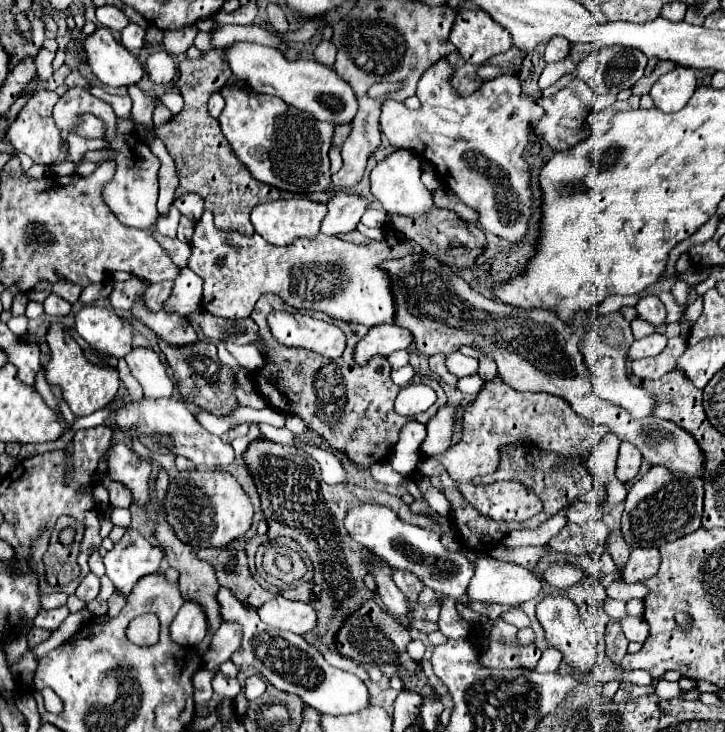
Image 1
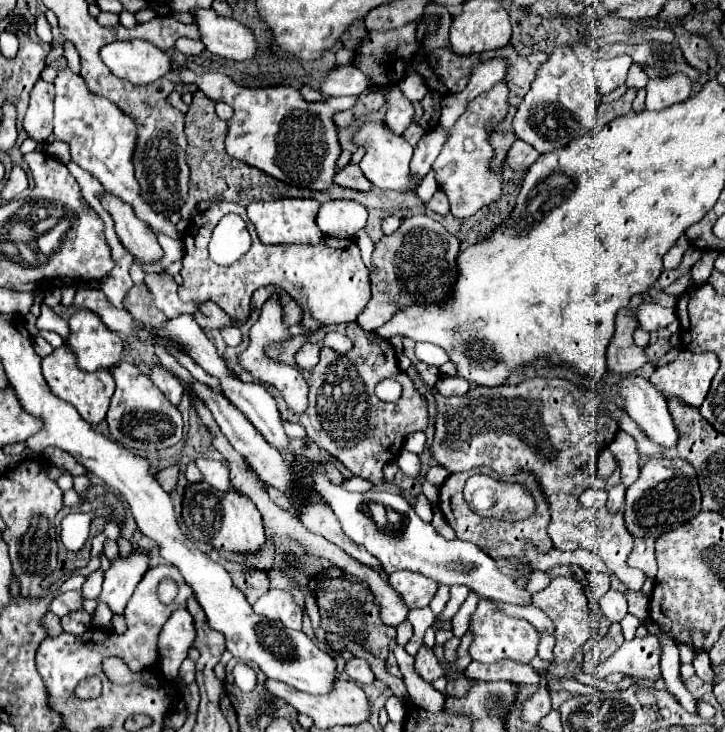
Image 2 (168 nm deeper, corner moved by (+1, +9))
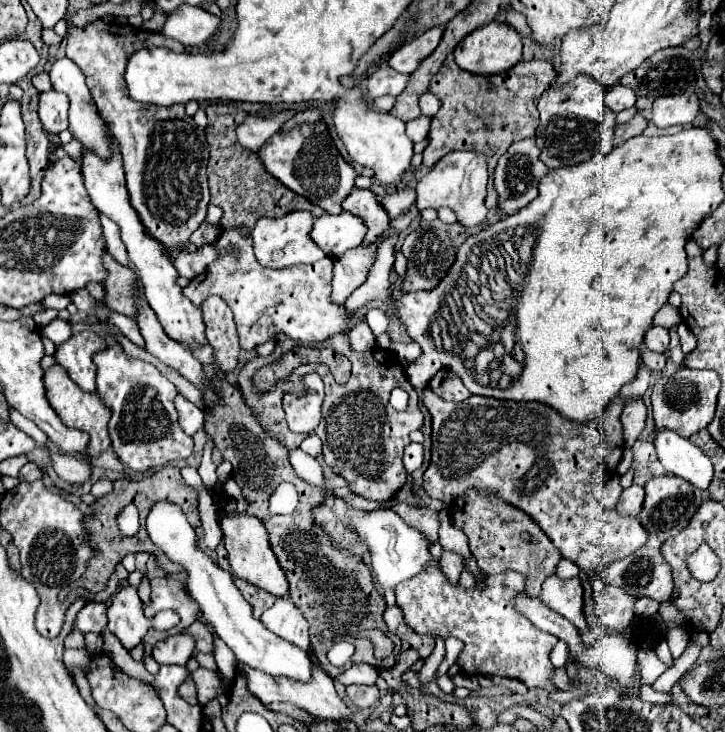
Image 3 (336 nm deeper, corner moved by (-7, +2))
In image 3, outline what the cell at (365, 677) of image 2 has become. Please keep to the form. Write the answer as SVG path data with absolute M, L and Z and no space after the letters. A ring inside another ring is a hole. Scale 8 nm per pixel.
M348 685L346 687L348 697L354 701L358 707L370 707L378 701L378 687L376 685Z

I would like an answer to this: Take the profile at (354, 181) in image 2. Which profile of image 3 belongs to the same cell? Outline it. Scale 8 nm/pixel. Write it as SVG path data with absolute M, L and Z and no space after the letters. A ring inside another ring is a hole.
M352 189L350 195L342 201L342 207L346 211L352 211L354 215L360 215L366 221L368 225L366 241L374 241L376 237L380 237L384 225L388 225L388 213L370 189Z

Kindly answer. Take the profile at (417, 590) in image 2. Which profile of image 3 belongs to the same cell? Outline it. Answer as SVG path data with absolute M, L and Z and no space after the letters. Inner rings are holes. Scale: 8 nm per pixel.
M424 569L420 577L412 577L402 581L396 587L396 603L404 611L404 619L412 629L418 633L430 635L454 635L464 641L464 651L460 653L460 671L468 675L504 675L510 679L522 681L528 689L540 687L550 693L558 691L552 683L554 665L550 663L550 651L556 645L556 637L536 629L526 617L520 617L512 609L512 589L524 587L524 577L520 573L504 573L504 575L490 575L486 579L488 589L472 591L452 587L440 569Z

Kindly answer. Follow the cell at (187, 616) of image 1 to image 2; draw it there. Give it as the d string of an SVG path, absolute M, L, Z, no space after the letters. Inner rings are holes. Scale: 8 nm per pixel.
M186 608L176 610L162 626L162 632L158 636L158 654L162 656L162 676L168 682L174 682L178 678L178 668L188 656L194 638L194 620Z

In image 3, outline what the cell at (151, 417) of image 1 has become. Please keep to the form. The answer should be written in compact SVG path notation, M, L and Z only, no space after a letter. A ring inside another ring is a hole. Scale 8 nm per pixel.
M122 347L100 351L94 363L98 367L96 391L112 409L108 431L120 461L134 471L148 471L176 461L178 447L180 451L192 449L192 437L186 435L176 421L176 409L172 403L176 387L162 377L154 365L128 357Z

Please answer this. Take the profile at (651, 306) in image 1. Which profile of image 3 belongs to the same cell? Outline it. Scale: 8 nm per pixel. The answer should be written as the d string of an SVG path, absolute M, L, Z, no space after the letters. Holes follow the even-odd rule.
M652 327L646 337L644 337L644 343L648 349L652 351L658 351L658 353L664 353L668 349L668 343L670 343L670 337L668 337L668 329L664 327Z

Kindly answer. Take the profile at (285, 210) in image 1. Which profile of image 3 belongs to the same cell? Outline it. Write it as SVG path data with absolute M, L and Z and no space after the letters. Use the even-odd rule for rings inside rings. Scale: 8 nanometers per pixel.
M292 211L280 219L272 217L260 217L256 221L256 227L252 231L254 239L254 253L258 261L264 267L282 269L290 265L302 265L302 263L316 263L326 257L326 253L312 241L310 231L314 225L314 215L310 211Z

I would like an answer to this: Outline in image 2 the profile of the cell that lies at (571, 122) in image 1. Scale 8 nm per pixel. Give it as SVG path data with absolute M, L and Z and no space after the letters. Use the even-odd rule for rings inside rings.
M560 46L536 72L528 94L524 96L524 102L514 116L514 132L520 140L534 146L540 154L560 150L568 146L568 142L594 130L596 108L600 102L602 96L598 94L594 80L584 76L582 64L572 48Z

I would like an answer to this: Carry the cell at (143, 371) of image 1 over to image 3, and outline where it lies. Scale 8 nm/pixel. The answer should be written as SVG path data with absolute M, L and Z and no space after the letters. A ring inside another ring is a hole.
M176 395L174 405L176 405L176 411L180 415L180 419L178 419L180 421L180 427L188 435L194 435L198 429L204 427L204 413L194 403L190 403L186 397Z

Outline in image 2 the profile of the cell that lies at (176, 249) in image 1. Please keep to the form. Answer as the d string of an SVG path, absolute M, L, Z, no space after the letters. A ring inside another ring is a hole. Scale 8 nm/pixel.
M68 66L58 70L54 86L56 86L54 136L70 146L72 160L80 168L88 170L94 178L98 178L106 192L132 204L138 218L144 218L144 222L148 226L152 226L152 230L164 232L166 236L180 240L176 226L170 224L162 214L152 212L152 208L138 194L140 186L134 178L134 166L132 166L132 154L134 154L138 134L136 134L136 126L134 126L132 118L128 118L124 112L120 112L118 106L112 104L108 98L90 94L82 76L72 72Z

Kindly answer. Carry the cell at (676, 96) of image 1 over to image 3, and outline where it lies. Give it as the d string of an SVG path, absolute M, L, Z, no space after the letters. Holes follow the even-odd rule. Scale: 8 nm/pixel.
M694 93L662 95L662 97L656 97L654 101L652 123L658 127L692 125L698 109L700 109L700 99Z

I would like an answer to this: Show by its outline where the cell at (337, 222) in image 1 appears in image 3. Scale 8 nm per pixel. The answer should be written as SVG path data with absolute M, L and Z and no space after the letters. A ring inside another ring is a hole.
M342 211L340 215L322 215L316 219L312 229L312 241L324 249L328 257L338 257L340 253L360 245L368 233L362 217Z

